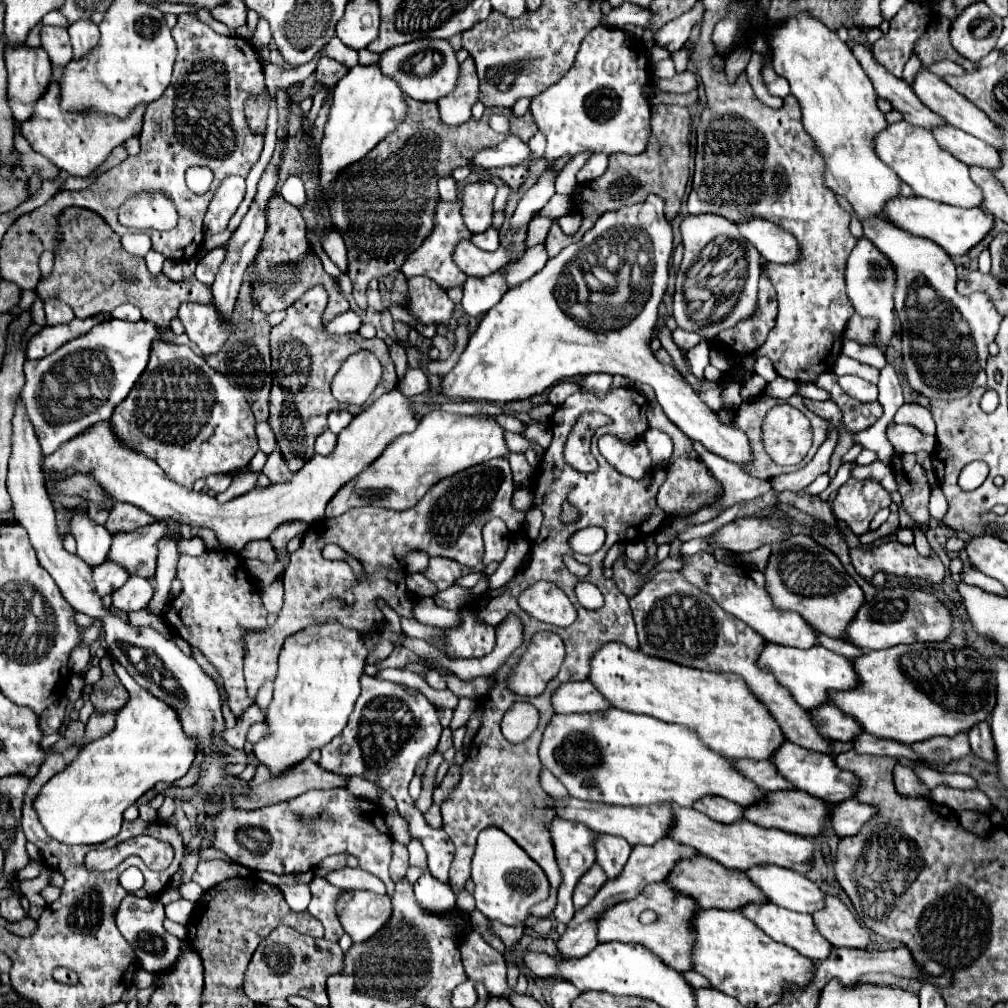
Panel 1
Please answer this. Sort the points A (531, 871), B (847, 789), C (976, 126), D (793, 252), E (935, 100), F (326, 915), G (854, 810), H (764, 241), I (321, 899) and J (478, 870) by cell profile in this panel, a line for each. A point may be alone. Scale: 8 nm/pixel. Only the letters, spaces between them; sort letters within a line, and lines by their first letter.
A J
B
C E
D H
F I
G

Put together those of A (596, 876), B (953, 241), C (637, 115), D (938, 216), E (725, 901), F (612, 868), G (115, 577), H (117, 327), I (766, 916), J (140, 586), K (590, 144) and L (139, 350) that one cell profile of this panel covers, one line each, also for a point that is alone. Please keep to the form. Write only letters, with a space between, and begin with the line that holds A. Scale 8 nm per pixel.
A
B D
C K
E
F
G
H L
I
J

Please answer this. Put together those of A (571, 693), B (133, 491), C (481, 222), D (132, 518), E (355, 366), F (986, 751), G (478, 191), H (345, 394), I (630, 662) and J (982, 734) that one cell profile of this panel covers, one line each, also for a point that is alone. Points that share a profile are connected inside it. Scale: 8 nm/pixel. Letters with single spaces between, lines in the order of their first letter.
A
B
C G
D
E H
F J
I

